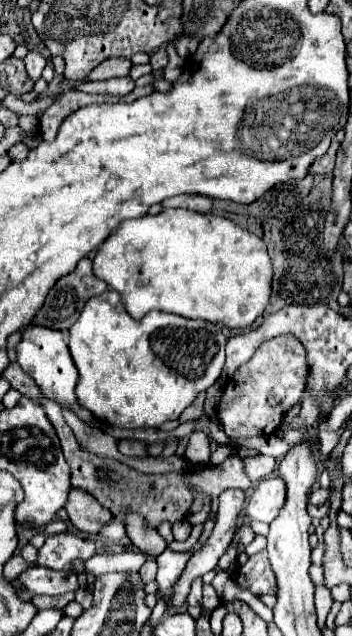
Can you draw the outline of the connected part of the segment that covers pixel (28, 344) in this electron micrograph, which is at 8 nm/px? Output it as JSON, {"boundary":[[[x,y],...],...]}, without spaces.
{"boundary":[[[28,323],[22,329],[22,341],[18,343],[16,353],[18,353],[18,363],[24,369],[24,373],[28,373],[38,383],[38,387],[42,389],[42,393],[48,399],[54,399],[60,405],[72,407],[80,415],[80,419],[86,421],[86,423],[92,419],[92,415],[86,409],[82,409],[78,405],[78,401],[76,401],[74,387],[78,383],[78,371],[76,371],[76,367],[72,363],[72,357],[68,353],[68,345],[64,341],[62,331],[52,331],[52,329],[36,327],[34,323]]]}

